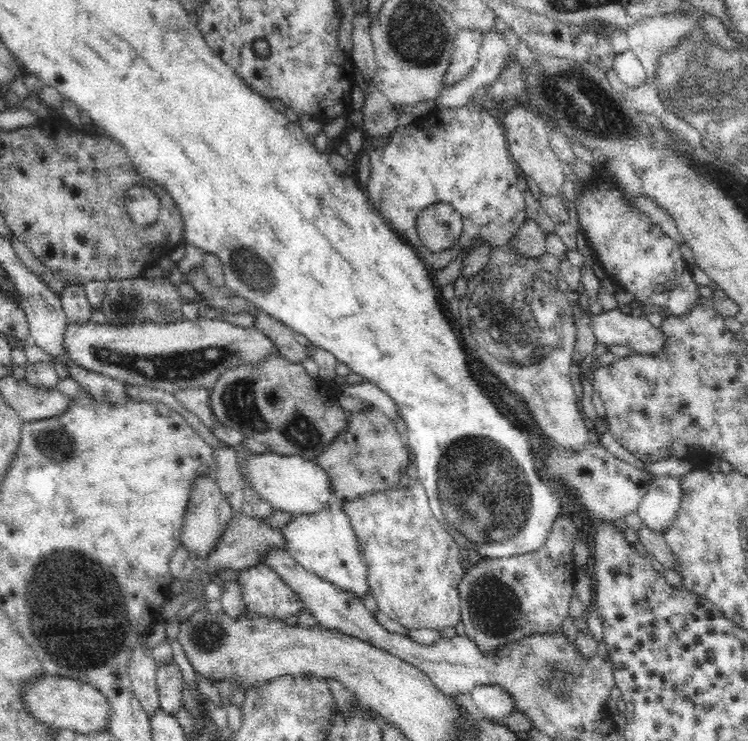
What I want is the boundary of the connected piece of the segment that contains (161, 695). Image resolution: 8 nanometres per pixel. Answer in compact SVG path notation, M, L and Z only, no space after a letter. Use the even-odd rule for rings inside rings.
M174 662L157 665L156 685L158 685L158 698L160 709L174 715L179 711L182 702L182 671Z

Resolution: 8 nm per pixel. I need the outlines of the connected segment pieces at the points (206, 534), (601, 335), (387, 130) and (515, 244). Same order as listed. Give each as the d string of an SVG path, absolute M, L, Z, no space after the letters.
M209 474L199 477L190 490L190 501L185 513L185 520L181 534L181 544L186 550L202 559L210 558L210 552L218 546L225 534L230 521L236 515L229 501L224 497L220 487Z
M620 308L591 316L591 329L600 344L622 344L633 353L658 354L665 346L666 331L654 327L645 316L627 315Z
M372 80L366 83L369 94L365 96L362 122L358 125L367 138L375 136L388 137L399 126L399 114L394 106L374 87Z
M527 220L518 228L516 236L510 240L510 251L538 259L547 253L546 236L547 233L538 223Z

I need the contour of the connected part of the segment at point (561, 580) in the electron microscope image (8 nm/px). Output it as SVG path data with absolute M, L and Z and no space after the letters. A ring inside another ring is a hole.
M565 514L556 520L550 537L536 550L506 558L483 557L474 566L467 565L465 576L459 584L461 600L459 628L479 646L478 649L484 653L494 654L500 647L518 642L518 639L526 635L554 634L554 630L560 630L559 626L562 626L562 622L568 616L574 590L577 569L573 558L573 545L578 536L581 536L581 533Z

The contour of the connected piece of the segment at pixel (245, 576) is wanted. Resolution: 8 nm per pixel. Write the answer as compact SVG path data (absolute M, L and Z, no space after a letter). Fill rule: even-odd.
M257 565L237 574L247 611L264 618L285 619L304 610L298 593L273 568Z

